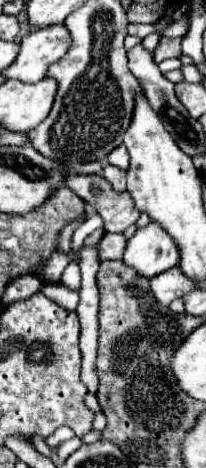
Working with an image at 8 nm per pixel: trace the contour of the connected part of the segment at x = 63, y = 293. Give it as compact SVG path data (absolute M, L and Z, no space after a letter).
M44 281L44 283L42 283L42 293L44 293L48 299L56 301L56 303L58 303L60 307L64 307L64 309L76 309L76 305L78 305L78 301L80 301L78 291L66 287L66 285L60 283L60 281Z

